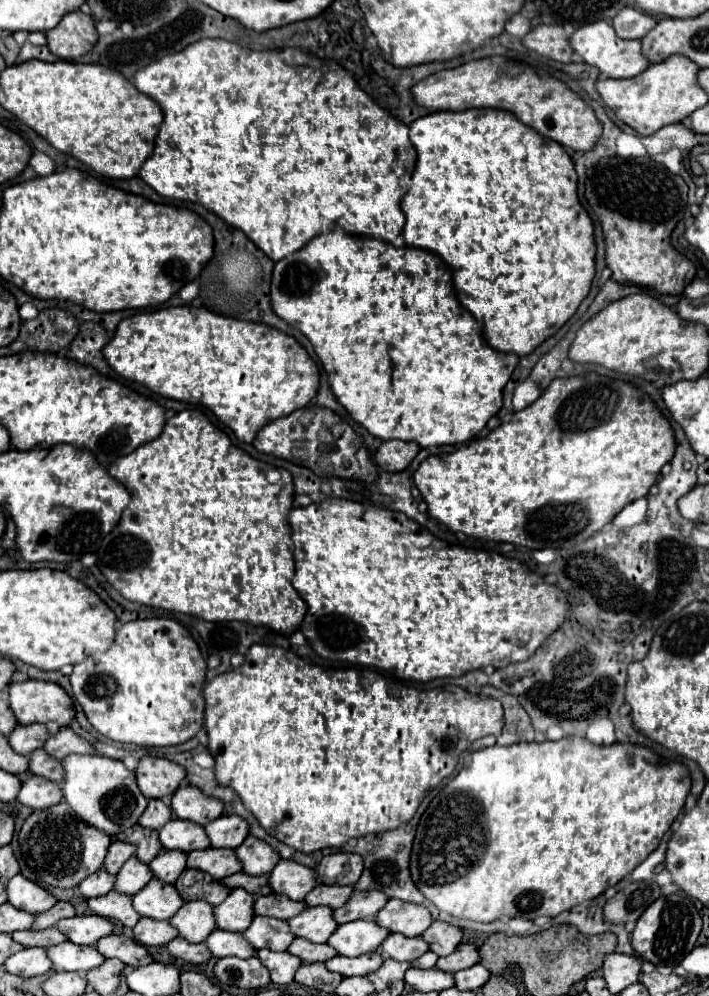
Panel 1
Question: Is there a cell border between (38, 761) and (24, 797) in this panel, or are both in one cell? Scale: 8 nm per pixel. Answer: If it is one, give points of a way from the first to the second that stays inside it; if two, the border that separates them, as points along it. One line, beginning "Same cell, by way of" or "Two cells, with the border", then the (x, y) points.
Two cells, with the border (27, 774), (42, 776), (43, 778), (47, 778), (47, 780), (51, 780), (51, 782), (60, 783)

